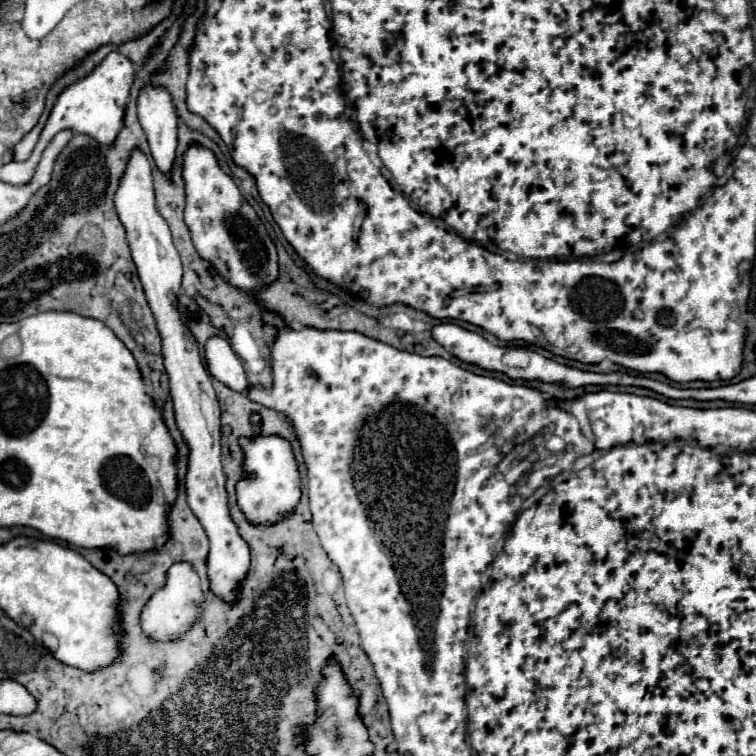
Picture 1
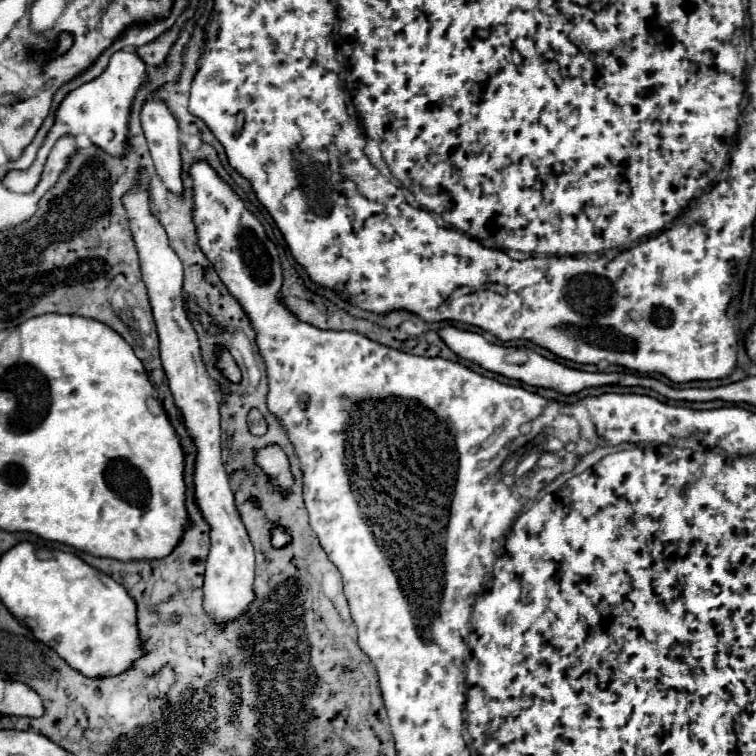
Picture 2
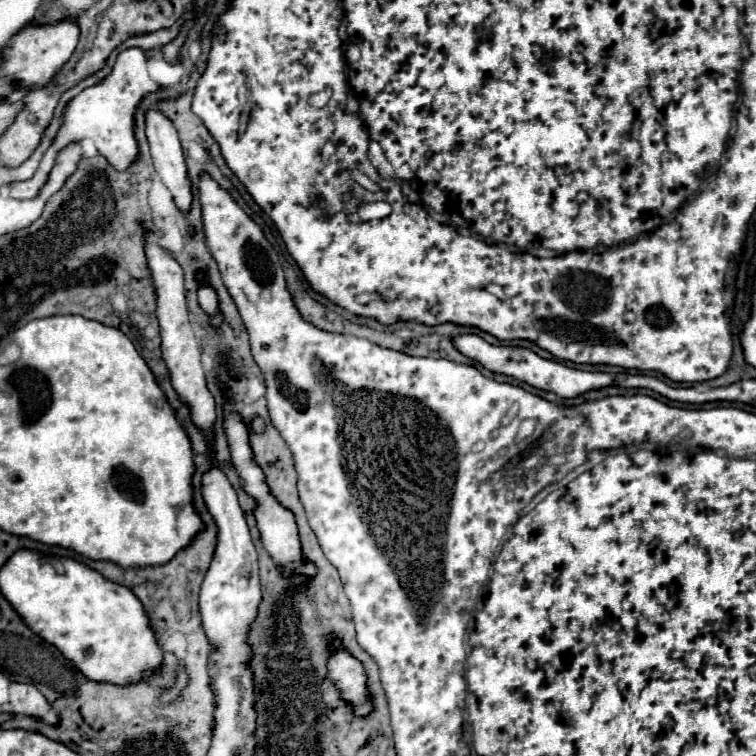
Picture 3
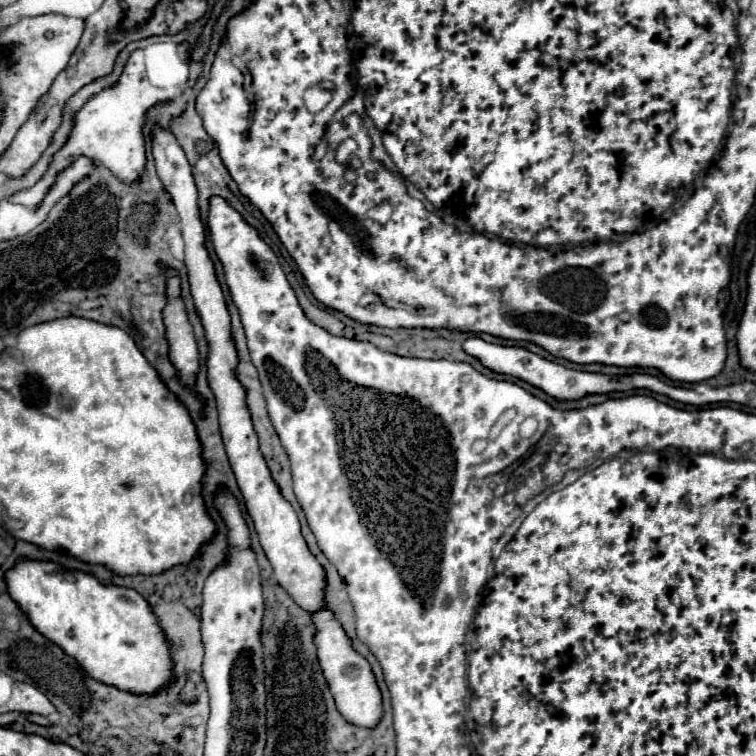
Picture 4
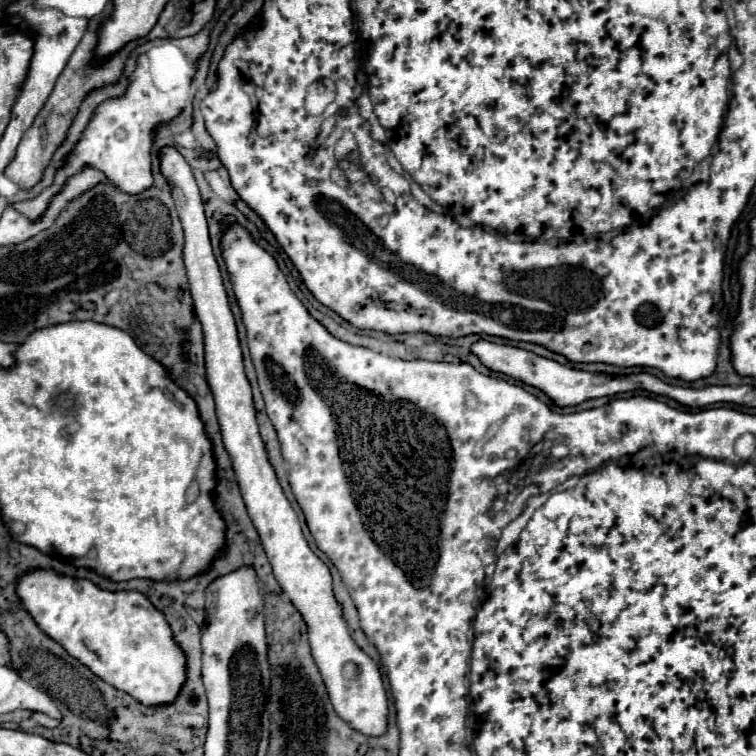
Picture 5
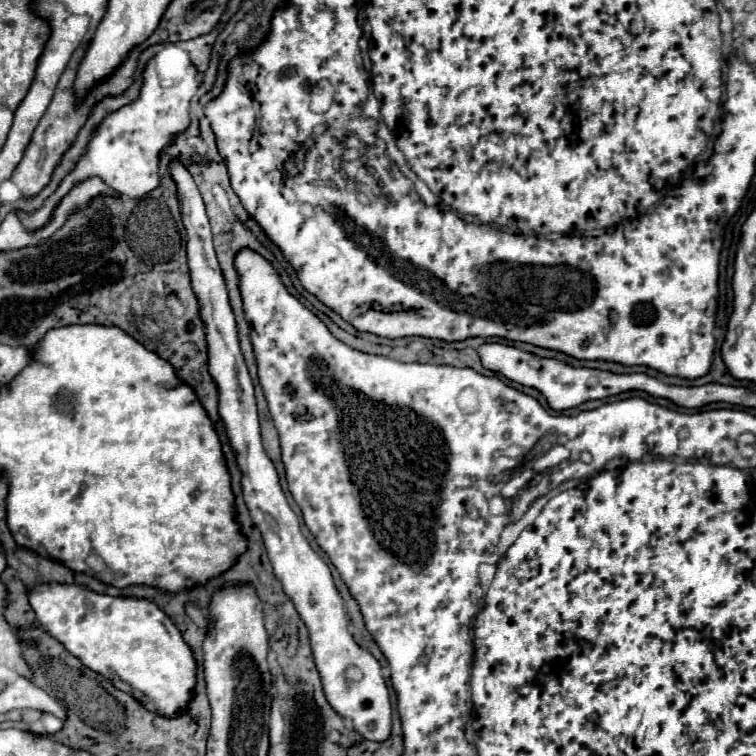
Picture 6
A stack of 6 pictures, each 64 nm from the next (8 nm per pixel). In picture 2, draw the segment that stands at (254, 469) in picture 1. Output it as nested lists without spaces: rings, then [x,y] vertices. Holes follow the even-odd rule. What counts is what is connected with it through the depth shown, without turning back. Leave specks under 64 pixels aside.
[[[270,444],[270,446],[256,450],[254,462],[268,476],[268,482],[270,482],[274,492],[288,494],[288,490],[294,484],[294,476],[290,472],[290,462],[288,462],[288,456],[282,450],[282,446]]]

